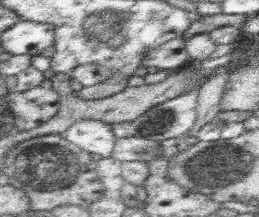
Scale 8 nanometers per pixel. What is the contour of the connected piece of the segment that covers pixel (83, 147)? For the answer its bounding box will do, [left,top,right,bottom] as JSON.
[62,118,117,158]

